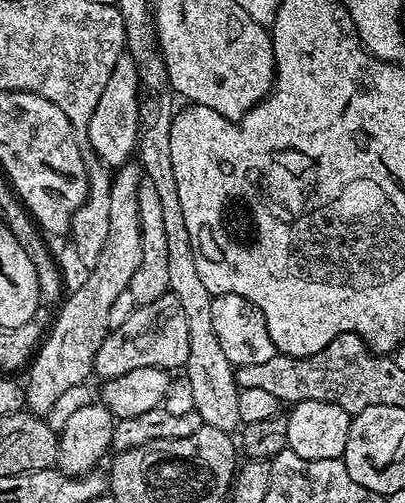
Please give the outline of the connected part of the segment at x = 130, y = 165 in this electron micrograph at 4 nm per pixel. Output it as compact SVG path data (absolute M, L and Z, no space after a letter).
M131 160L117 169L114 187L110 190L110 223L108 236L96 264L90 267L88 280L68 294L61 303L52 325L29 363L30 383L25 383L26 406L29 413L39 416L49 415L52 404L68 388L83 385L86 377L91 377L94 357L100 344L111 329L108 324L108 312L120 292L130 289L130 281L140 264L140 200L138 189L144 181L144 173L137 161Z

